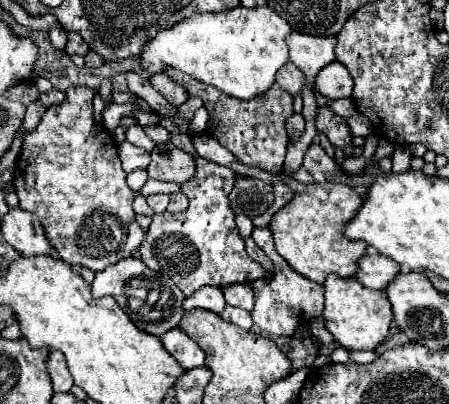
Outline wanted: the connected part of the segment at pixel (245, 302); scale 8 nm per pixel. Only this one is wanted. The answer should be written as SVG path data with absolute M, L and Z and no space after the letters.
M234 284L234 286L226 286L224 290L224 298L230 306L240 306L244 310L252 310L254 306L254 298L252 298L252 288L250 284Z

